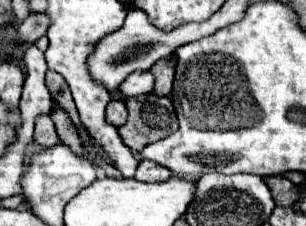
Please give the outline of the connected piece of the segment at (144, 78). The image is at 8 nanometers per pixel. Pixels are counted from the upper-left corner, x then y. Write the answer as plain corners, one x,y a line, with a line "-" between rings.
137,71
131,73
121,85
119,85
119,97
127,99
127,97
139,97
145,93
153,91
153,73
151,71

